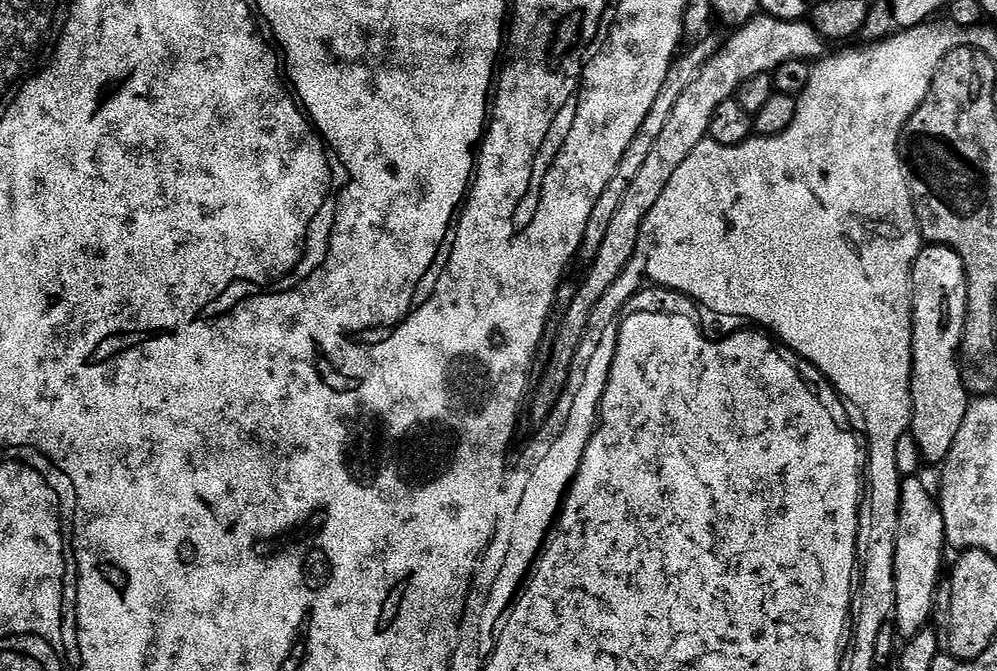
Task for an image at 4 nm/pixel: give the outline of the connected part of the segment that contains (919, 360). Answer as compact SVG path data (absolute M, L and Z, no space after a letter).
M941 244L921 247L918 258L912 263L912 426L910 434L916 443L916 449L920 451L921 457L925 461L928 460L937 466L943 465L951 448L954 446L954 440L961 429L962 420L966 415L967 406L970 401L970 393L964 389L964 383L960 377L960 339L962 338L962 330L966 322L966 290L968 289L968 279L966 278L966 270L962 266L962 258L958 258L958 254L954 254L954 250L943 248Z

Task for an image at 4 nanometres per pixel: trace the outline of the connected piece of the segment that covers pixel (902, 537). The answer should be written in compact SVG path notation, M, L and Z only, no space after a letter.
M908 478L900 485L900 517L898 518L898 542L894 554L894 586L896 587L896 611L894 623L897 633L901 637L911 638L929 627L934 605L936 588L941 582L940 567L944 564L944 550L946 543L942 510L934 492L931 492L920 478Z

